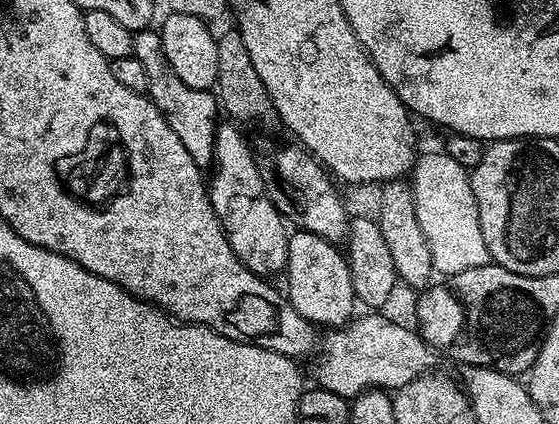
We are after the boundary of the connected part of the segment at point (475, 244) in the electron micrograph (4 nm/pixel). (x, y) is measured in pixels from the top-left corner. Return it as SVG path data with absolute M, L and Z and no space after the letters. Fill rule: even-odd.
M445 152L417 155L412 171L412 189L416 220L424 231L424 240L432 252L435 271L442 276L459 274L468 268L485 266L491 261L484 236L480 232L478 201L472 192L467 167L456 164Z

